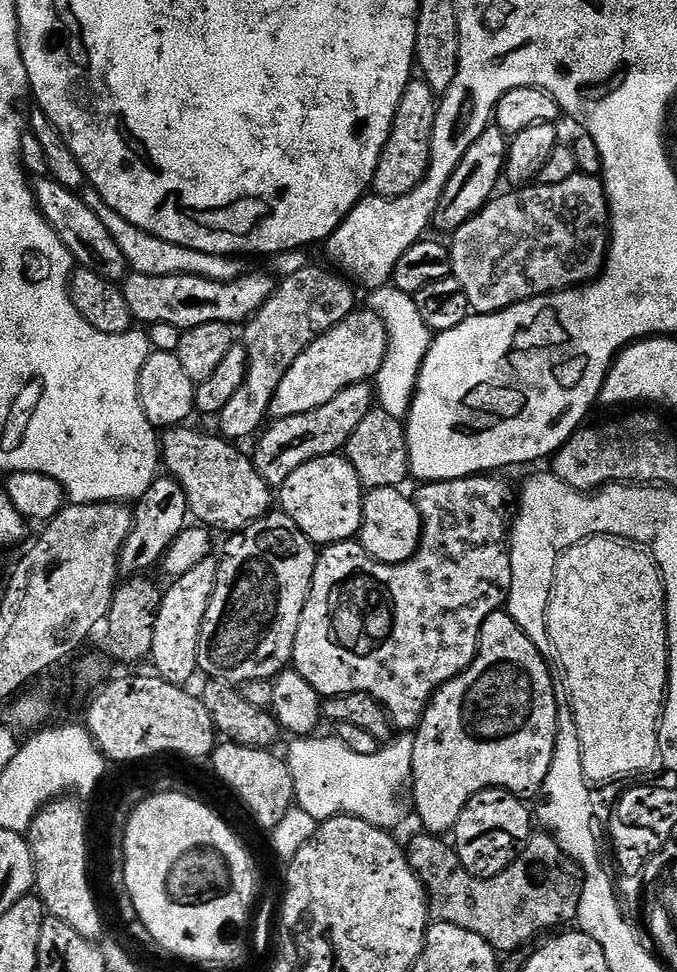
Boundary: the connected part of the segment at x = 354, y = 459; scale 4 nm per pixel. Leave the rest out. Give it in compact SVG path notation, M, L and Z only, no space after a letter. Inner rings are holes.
M378 406L358 422L354 434L350 434L346 445L346 455L354 470L358 474L365 489L400 488L403 480L408 476L408 467L414 464L414 456L410 451L408 433L405 425L394 414L386 414Z

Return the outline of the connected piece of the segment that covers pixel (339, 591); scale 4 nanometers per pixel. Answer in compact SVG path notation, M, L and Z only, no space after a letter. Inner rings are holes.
M481 474L479 476L467 476L466 478L458 478L457 480L449 480L447 478L436 478L431 482L424 482L420 488L420 493L415 493L414 499L417 504L426 506L426 515L424 516L424 533L420 539L420 549L416 551L410 560L402 562L401 564L383 564L377 560L371 560L366 554L366 550L358 542L352 540L344 540L341 544L327 545L316 557L316 569L314 570L314 578L312 579L312 585L310 586L310 594L308 595L308 601L306 606L302 610L302 618L298 622L298 634L294 638L294 650L292 651L291 667L296 668L295 675L301 680L310 682L310 686L321 698L327 698L329 696L337 696L338 694L354 694L355 692L365 692L374 697L379 704L384 705L384 709L388 711L388 715L391 716L393 725L400 726L408 720L408 688L428 688L427 690L435 690L441 688L446 682L450 682L458 674L462 674L468 669L474 662L474 658L478 654L478 642L480 641L480 635L482 634L482 622L486 622L486 618L490 618L490 614L501 611L508 603L508 595L512 589L512 550L510 547L510 508L508 512L508 503L513 503L514 492L508 489L508 484L504 480L499 480L501 477L496 474Z

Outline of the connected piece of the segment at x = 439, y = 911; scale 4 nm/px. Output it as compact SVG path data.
M540 830L533 831L530 842L522 850L522 854L502 874L494 878L478 878L472 876L462 866L455 847L443 837L418 832L406 846L408 861L412 869L419 875L429 893L429 915L439 923L462 926L462 930L470 930L470 934L478 934L478 938L486 938L489 942L496 940L532 940L535 936L543 937L561 926L568 926L575 921L578 914L578 902L582 898L584 873L576 865L572 857L562 850L559 839L555 835L547 836Z

